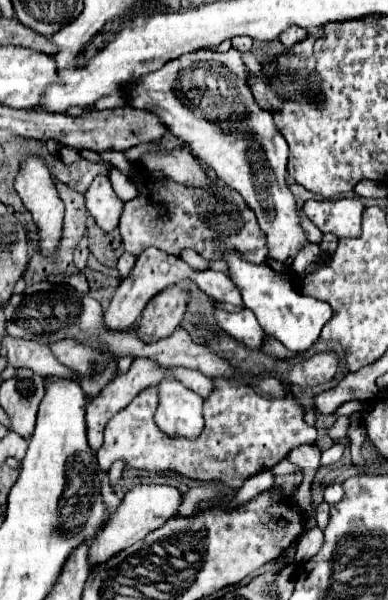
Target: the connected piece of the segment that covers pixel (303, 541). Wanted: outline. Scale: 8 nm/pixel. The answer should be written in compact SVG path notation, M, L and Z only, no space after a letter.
M320 527L308 529L308 531L300 537L300 541L298 541L296 563L306 563L310 557L314 557L314 555L320 551L322 541L324 541L324 535L322 535L322 529L320 529Z

